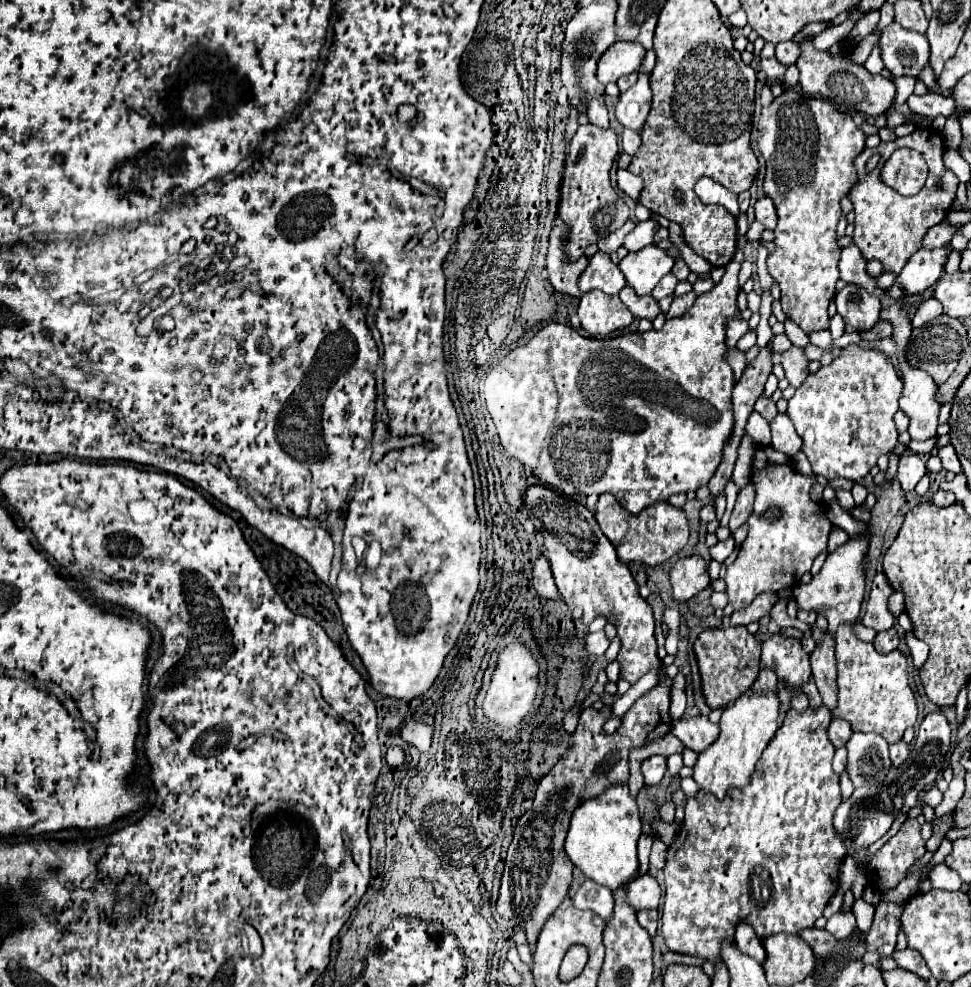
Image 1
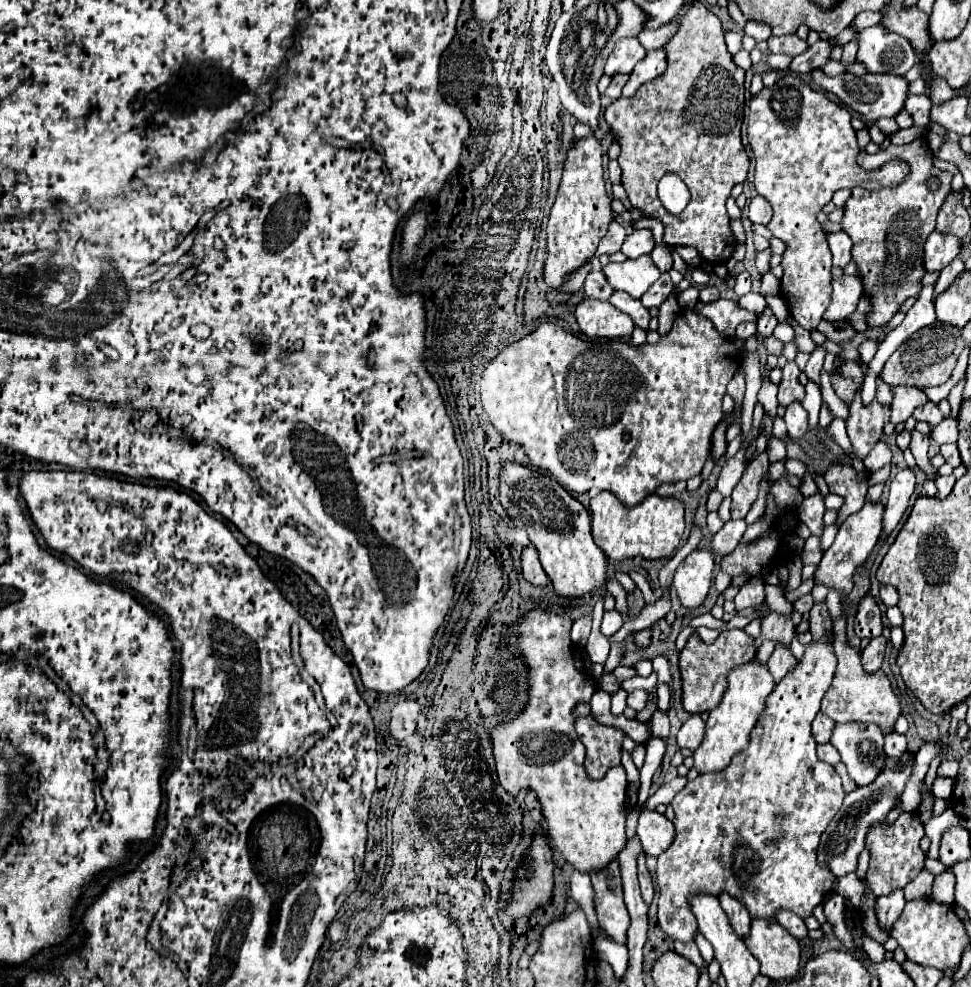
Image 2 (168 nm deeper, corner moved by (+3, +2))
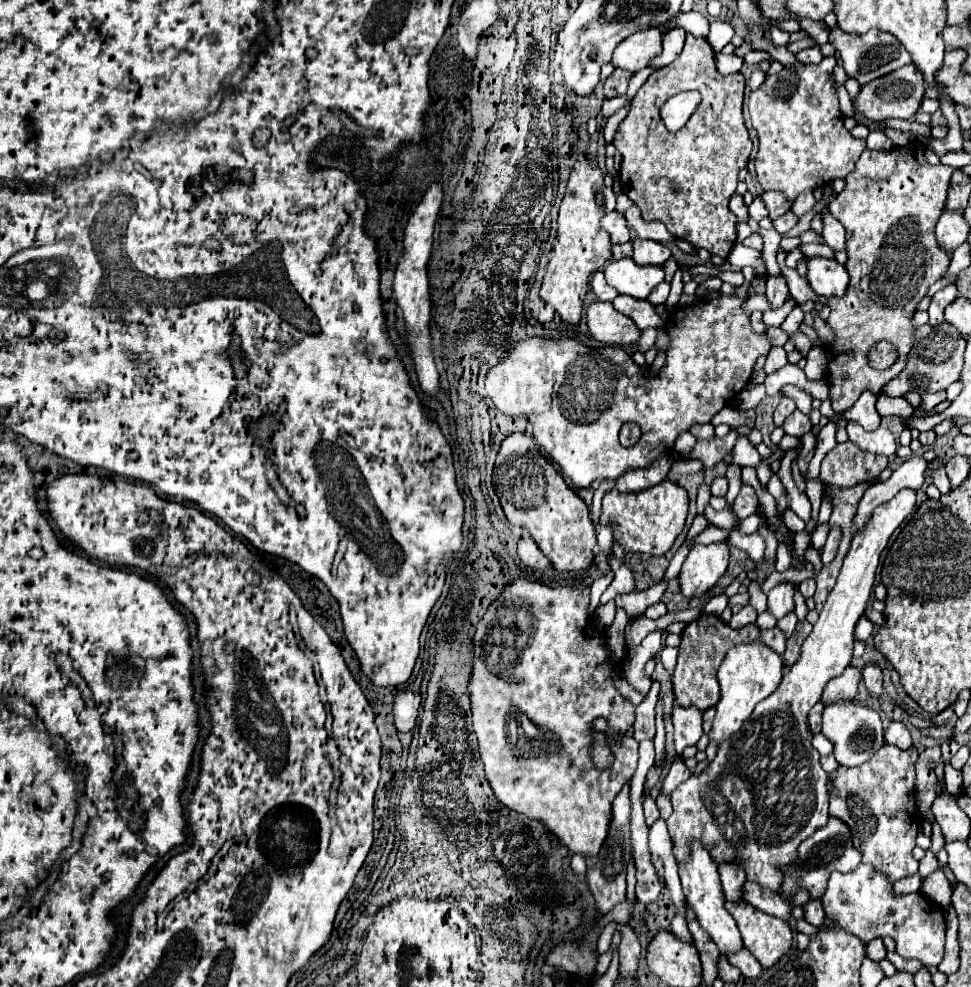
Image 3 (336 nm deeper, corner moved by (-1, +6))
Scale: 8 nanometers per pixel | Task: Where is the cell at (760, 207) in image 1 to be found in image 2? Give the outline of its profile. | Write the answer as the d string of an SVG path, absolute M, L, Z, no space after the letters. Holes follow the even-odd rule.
M754 196L748 204L748 216L750 216L750 222L756 222L756 224L768 224L770 218L772 218L772 206L766 198L760 198L760 196Z

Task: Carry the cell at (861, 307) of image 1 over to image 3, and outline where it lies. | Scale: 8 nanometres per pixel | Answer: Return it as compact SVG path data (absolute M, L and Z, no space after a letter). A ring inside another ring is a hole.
M812 256L808 258L808 284L818 296L844 296L848 288L848 272L842 264L822 258L822 256Z

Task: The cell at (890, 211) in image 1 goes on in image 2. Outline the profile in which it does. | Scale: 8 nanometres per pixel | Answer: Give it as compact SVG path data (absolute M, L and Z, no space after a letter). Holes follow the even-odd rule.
M924 138L902 146L890 144L876 154L862 150L858 154L858 166L864 170L876 170L894 158L904 158L912 170L898 188L884 188L874 192L866 188L852 188L852 196L844 206L842 228L854 242L852 258L860 270L864 292L872 296L872 314L868 318L868 326L884 326L906 298L920 292L920 280L924 276L924 242L936 226L938 210L944 204L944 198L950 194L952 182L950 172L942 172L934 166L934 156ZM930 176L940 178L940 190L930 192L926 188L926 180Z

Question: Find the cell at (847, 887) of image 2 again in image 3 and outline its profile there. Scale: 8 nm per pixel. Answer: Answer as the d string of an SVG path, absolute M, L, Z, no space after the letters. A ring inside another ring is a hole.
M860 864L848 874L830 874L822 906L828 920L836 922L850 934L856 934L864 944L874 938L890 936L902 958L916 958L924 966L938 966L944 956L946 922L942 908L932 900L926 900L920 892L894 894L894 884L888 876L870 864Z

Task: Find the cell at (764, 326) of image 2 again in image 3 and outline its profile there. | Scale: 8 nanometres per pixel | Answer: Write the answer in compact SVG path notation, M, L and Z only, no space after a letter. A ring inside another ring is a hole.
M784 274L768 276L766 278L766 296L768 296L772 308L780 308L786 302L786 298L788 298L788 286L786 286Z

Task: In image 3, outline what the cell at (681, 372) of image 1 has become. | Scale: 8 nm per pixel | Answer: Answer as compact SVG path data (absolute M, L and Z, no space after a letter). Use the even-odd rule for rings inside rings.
M720 296L718 300L702 300L694 306L674 310L666 322L666 332L670 336L666 364L658 376L650 372L642 374L632 358L618 346L592 350L572 338L530 338L520 342L514 350L508 350L506 358L496 362L488 372L486 392L502 414L526 416L542 452L560 466L562 474L568 476L576 488L586 488L594 480L616 480L628 468L644 468L658 456L670 454L680 432L688 430L692 424L710 422L712 416L730 404L748 384L752 366L760 356L768 354L770 340L766 334L756 334L752 330L750 314L742 308L742 302L746 302L746 298ZM626 422L636 422L642 430L638 444L632 448L624 448L618 442L618 432Z

